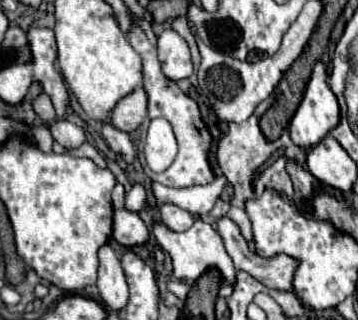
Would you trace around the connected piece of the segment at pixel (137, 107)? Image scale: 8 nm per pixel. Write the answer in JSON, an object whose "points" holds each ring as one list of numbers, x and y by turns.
{"points":[[143,86,135,88,131,94,121,98,111,112,111,122,115,128,133,132,147,118,147,92]]}

